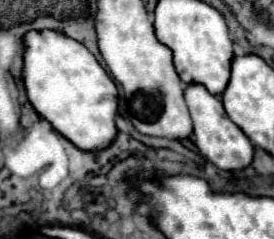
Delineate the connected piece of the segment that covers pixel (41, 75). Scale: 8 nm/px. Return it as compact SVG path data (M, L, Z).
M53 29L27 31L23 45L23 85L35 111L79 149L95 151L107 147L117 133L117 87L93 53Z

